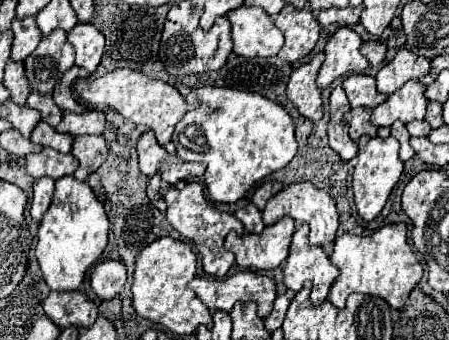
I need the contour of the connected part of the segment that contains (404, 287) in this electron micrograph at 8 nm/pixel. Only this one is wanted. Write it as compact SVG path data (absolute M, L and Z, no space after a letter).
M400 222L400 224L386 224L384 228L376 230L370 236L354 236L354 234L338 236L330 260L340 270L340 276L332 284L328 300L336 308L342 308L346 304L348 294L360 292L360 294L378 296L386 300L390 308L400 310L406 304L410 292L416 288L416 284L422 278L422 264L412 252L406 234L408 228L406 224Z

